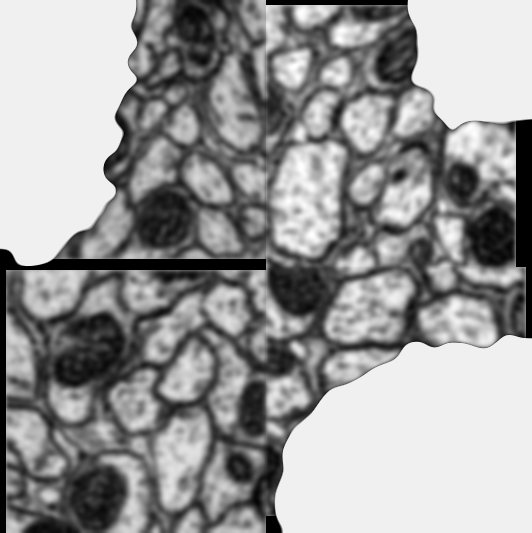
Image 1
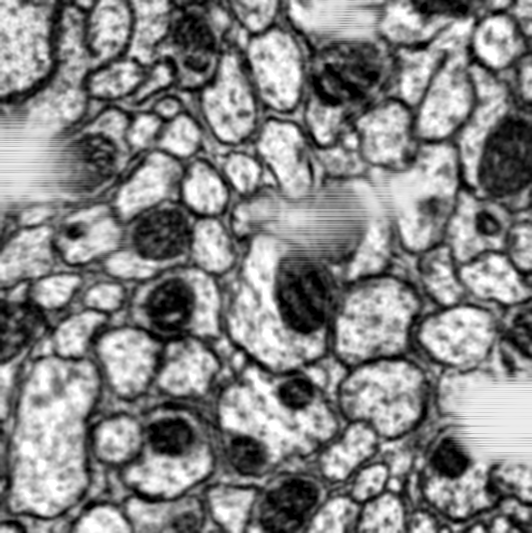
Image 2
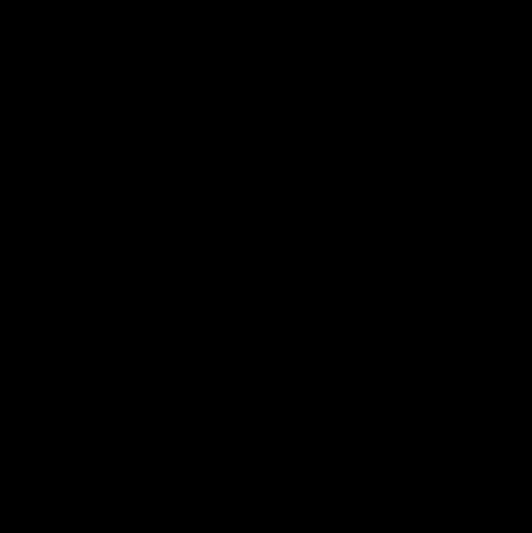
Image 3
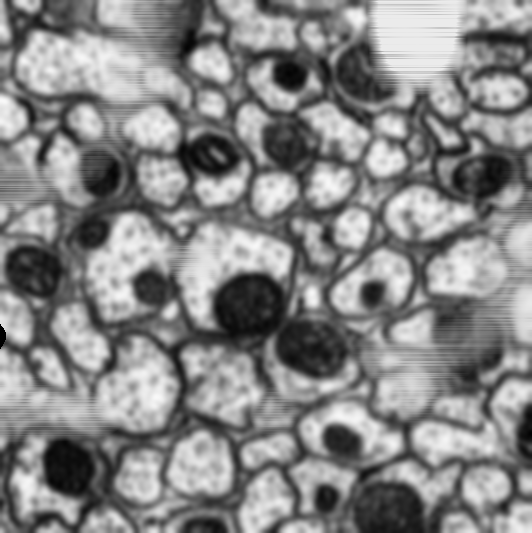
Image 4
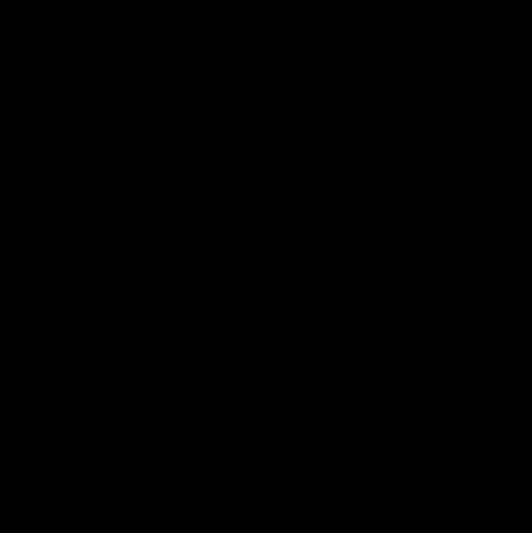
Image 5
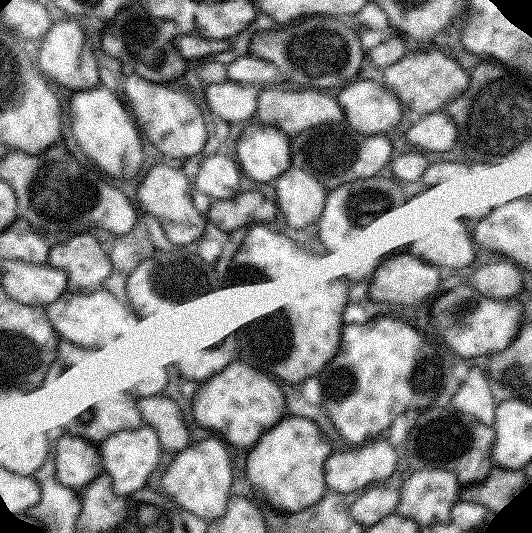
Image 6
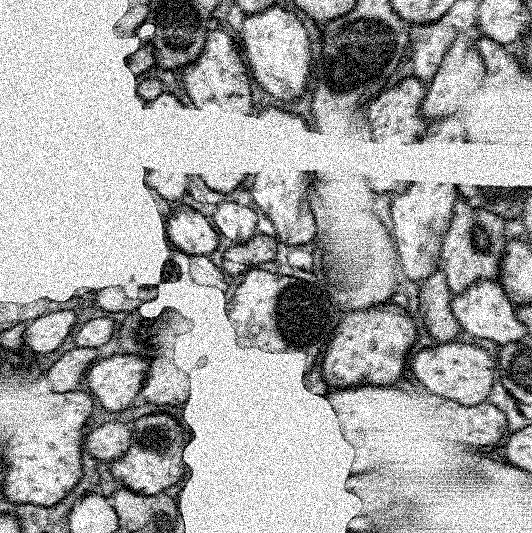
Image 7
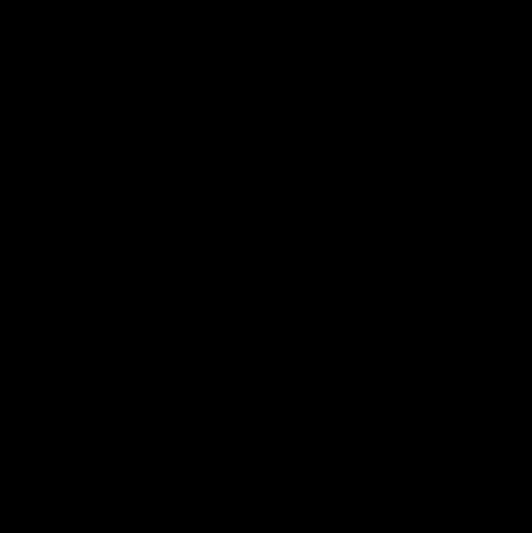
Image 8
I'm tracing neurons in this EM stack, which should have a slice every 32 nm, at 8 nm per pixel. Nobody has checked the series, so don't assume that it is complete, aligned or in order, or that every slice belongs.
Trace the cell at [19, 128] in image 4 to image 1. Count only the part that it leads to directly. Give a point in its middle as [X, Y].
[355, 266]

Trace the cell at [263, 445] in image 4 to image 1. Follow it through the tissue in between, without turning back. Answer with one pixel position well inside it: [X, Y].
[189, 532]

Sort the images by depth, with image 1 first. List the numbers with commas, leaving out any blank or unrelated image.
1, 6, 7, 2, 4

